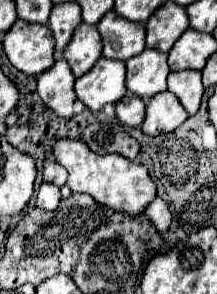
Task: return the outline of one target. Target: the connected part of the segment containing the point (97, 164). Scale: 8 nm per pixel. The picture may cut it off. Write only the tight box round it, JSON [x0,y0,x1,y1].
[53,140,155,214]

